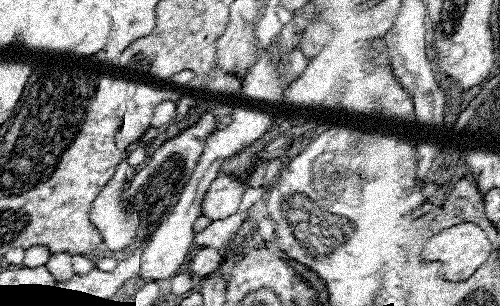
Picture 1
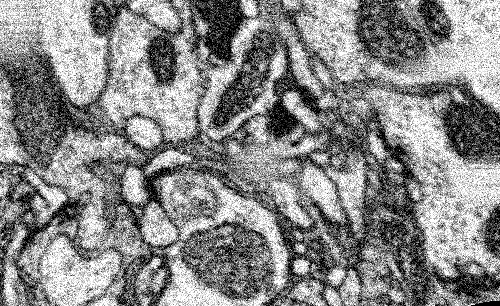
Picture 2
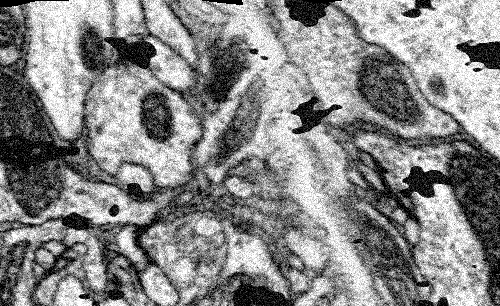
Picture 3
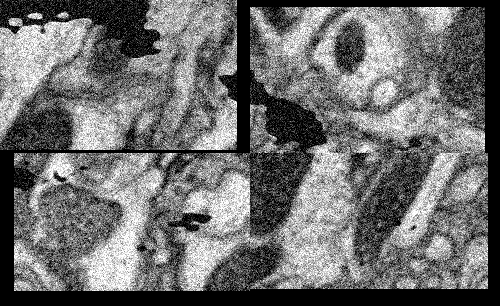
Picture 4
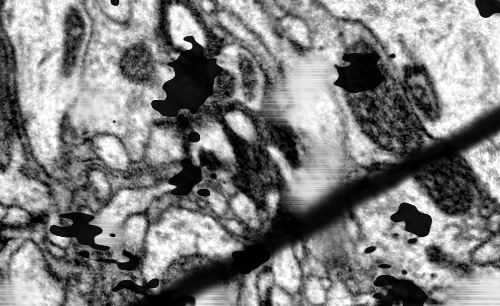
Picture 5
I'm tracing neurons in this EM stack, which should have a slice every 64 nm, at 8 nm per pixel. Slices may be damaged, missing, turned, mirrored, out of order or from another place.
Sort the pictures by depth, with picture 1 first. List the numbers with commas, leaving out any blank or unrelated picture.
1, 4, 3, 2, 5

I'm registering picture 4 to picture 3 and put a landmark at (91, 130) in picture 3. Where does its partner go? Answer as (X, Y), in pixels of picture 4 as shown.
(411, 50)

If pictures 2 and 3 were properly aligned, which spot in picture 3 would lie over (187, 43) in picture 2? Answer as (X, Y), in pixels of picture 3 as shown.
(186, 95)

